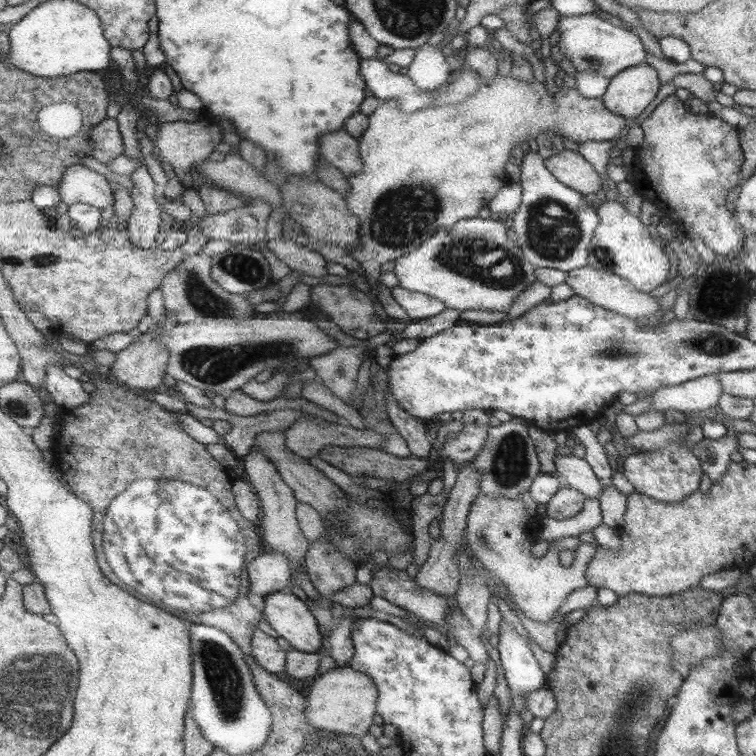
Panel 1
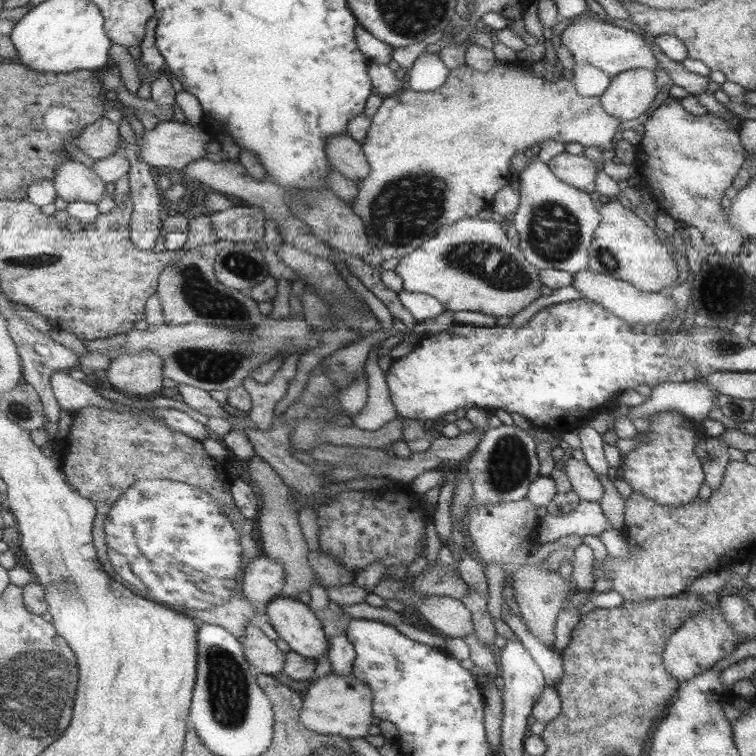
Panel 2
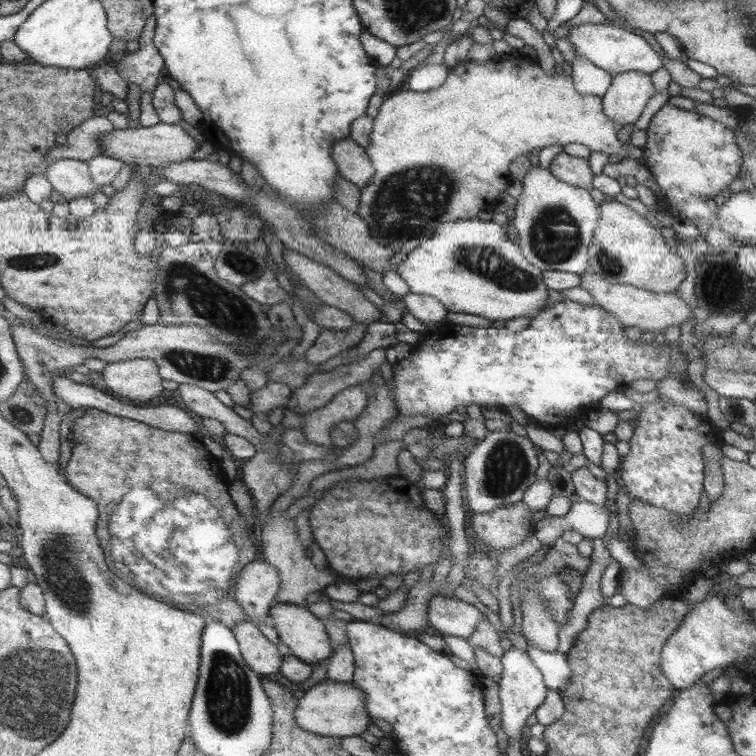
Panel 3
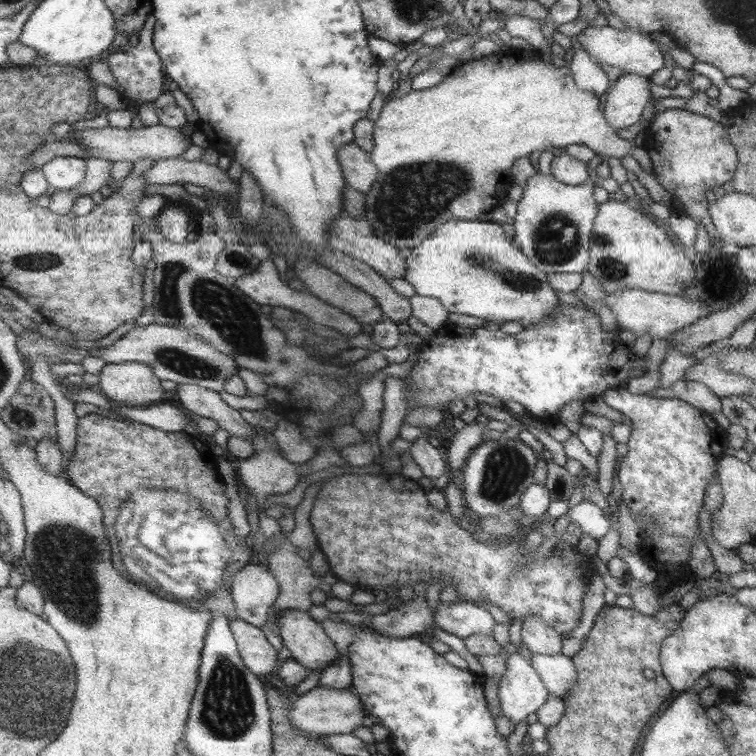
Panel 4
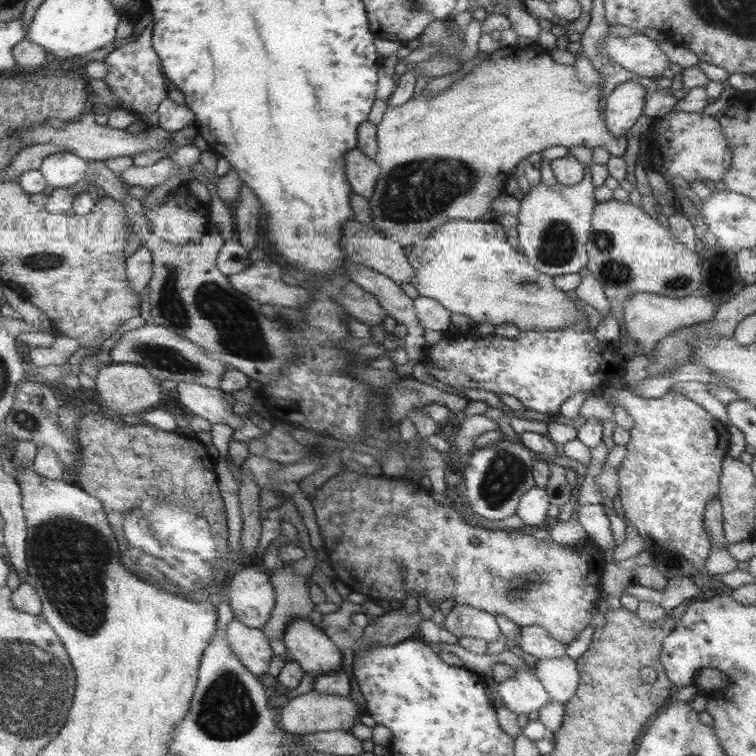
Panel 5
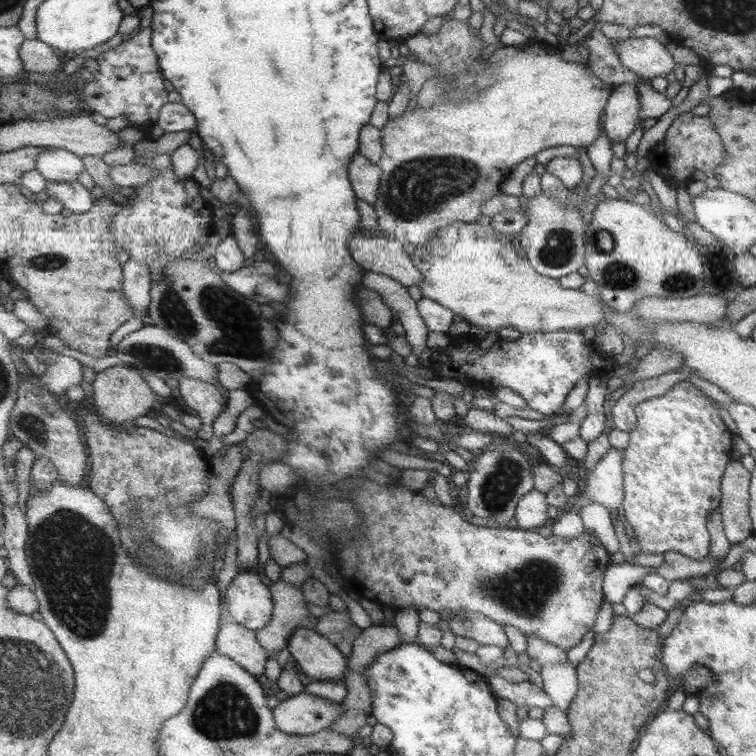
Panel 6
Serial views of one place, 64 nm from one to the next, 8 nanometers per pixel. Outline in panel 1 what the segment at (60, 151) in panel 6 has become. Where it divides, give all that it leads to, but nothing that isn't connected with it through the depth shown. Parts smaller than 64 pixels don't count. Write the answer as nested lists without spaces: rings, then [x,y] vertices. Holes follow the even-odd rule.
[[[84,164],[71,166],[67,170],[60,190],[62,201],[69,207],[82,203],[102,211],[115,202],[114,192],[110,189],[107,178],[86,168]]]

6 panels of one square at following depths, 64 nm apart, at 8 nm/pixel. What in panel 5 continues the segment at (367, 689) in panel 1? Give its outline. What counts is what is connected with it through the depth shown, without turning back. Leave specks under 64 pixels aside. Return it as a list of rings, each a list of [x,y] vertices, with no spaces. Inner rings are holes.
[[[312,690],[290,699],[286,705],[282,706],[278,724],[281,724],[282,730],[294,735],[330,732],[332,730],[346,731],[358,719],[357,707],[358,705],[352,700],[351,696],[343,697]]]

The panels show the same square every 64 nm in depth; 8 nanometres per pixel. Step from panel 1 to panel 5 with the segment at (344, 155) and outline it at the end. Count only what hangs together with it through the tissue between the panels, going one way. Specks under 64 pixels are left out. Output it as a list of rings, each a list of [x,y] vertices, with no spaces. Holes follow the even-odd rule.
[[[353,148],[345,152],[346,173],[352,192],[369,198],[381,176],[381,167],[361,149]]]

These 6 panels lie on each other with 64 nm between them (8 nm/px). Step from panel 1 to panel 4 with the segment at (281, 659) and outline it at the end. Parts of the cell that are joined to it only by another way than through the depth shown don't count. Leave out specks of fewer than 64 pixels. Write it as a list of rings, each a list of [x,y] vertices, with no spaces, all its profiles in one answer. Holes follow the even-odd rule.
[[[242,619],[232,620],[229,625],[236,637],[238,650],[242,652],[242,660],[246,660],[254,672],[270,674],[278,662],[278,650],[269,636],[258,626]]]

